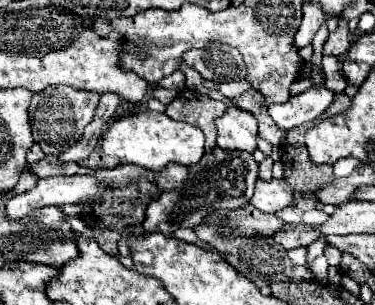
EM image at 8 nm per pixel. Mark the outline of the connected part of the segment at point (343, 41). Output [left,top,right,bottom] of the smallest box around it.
[324,17,350,57]

